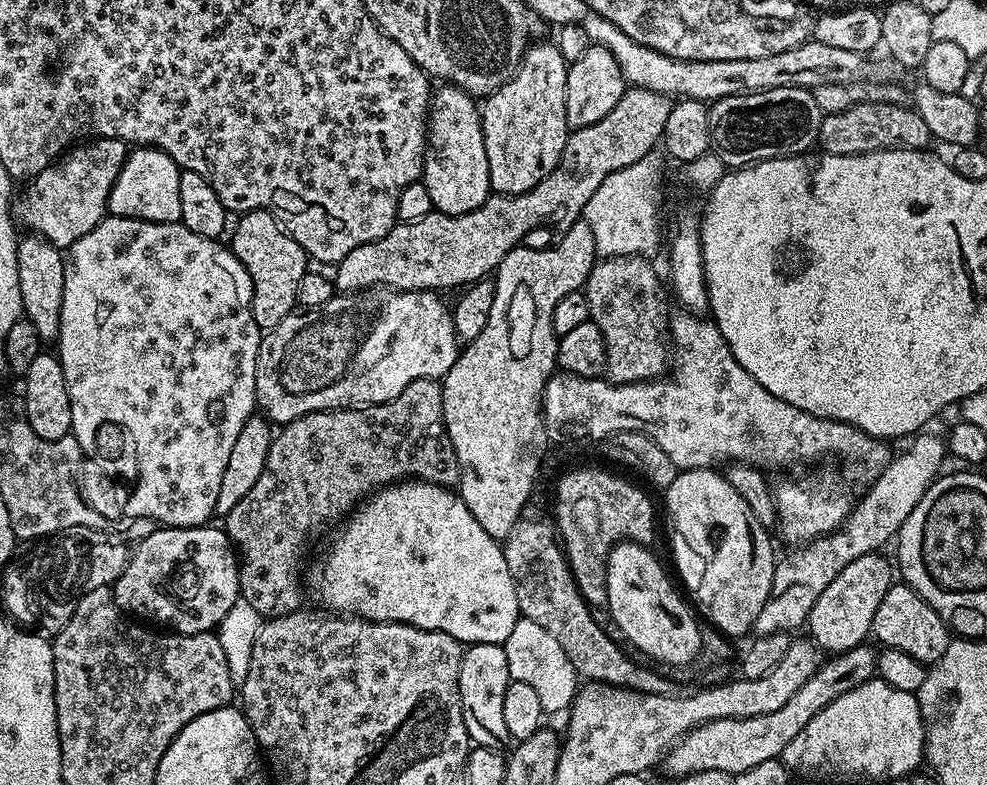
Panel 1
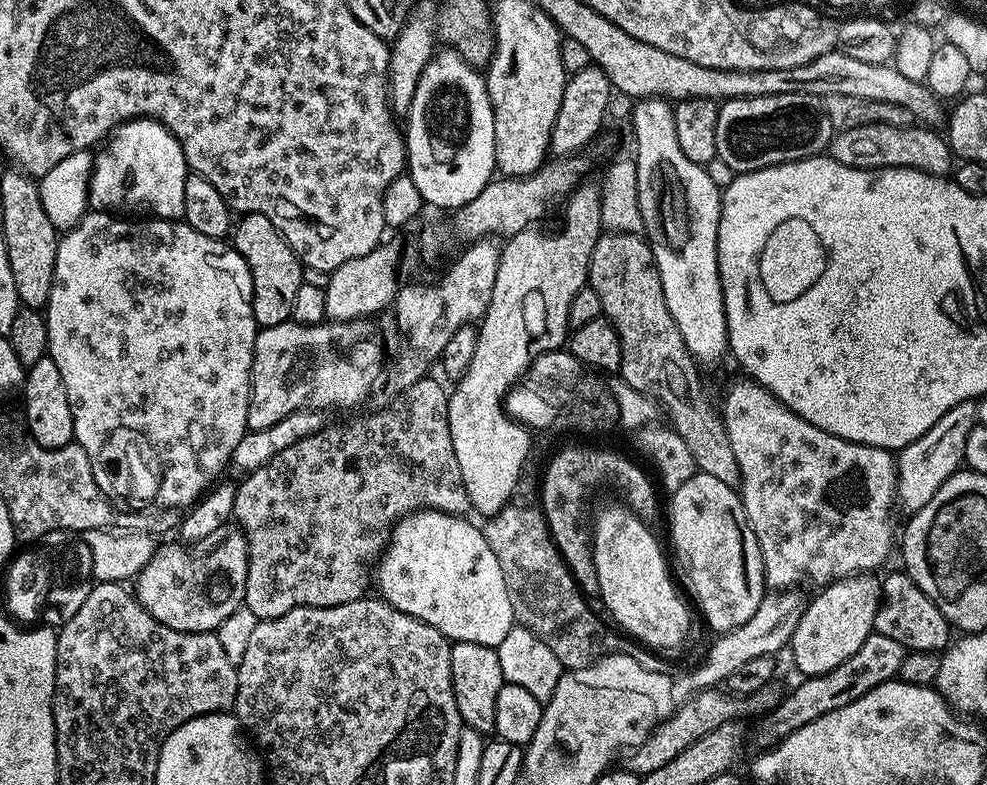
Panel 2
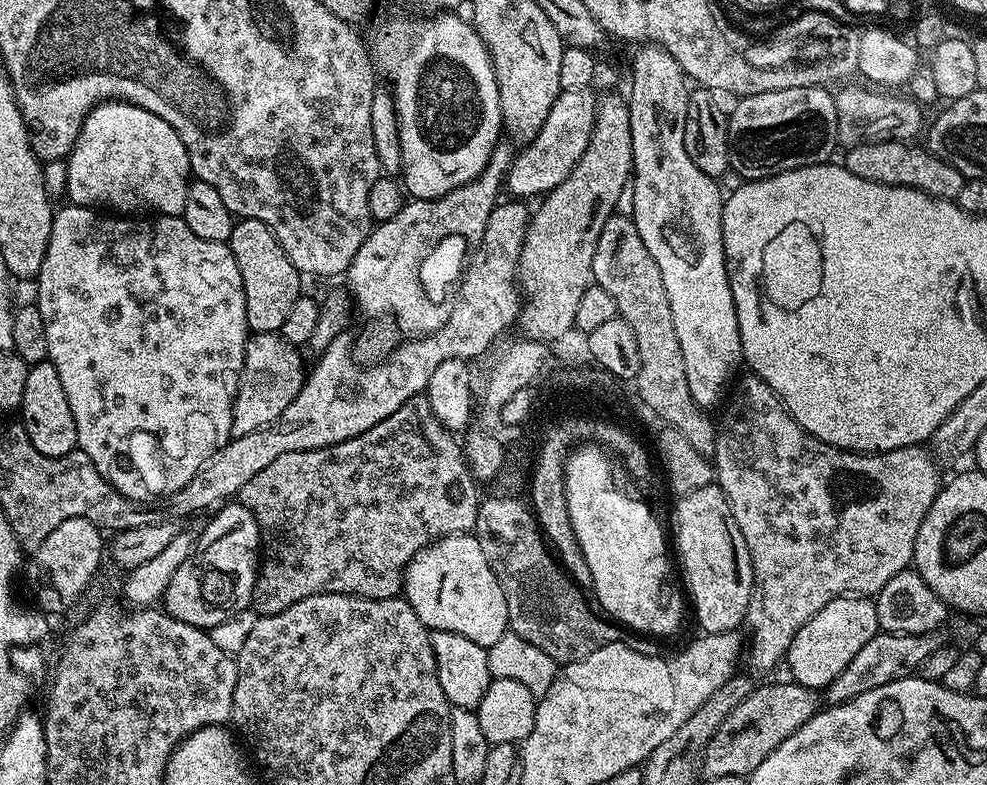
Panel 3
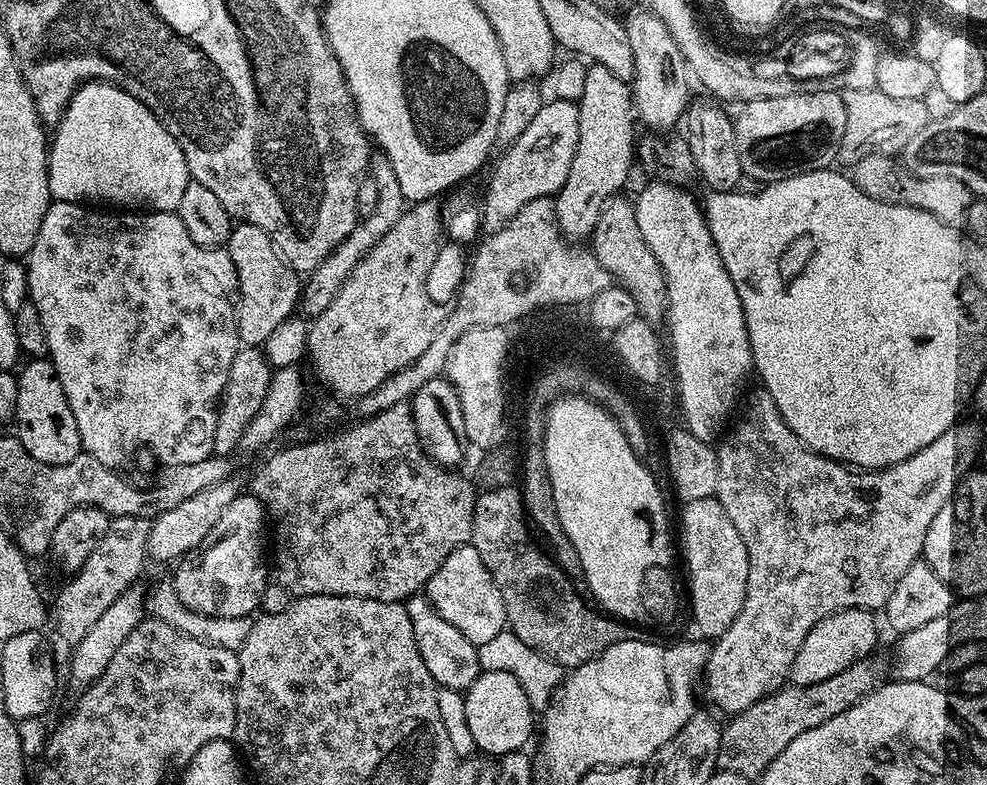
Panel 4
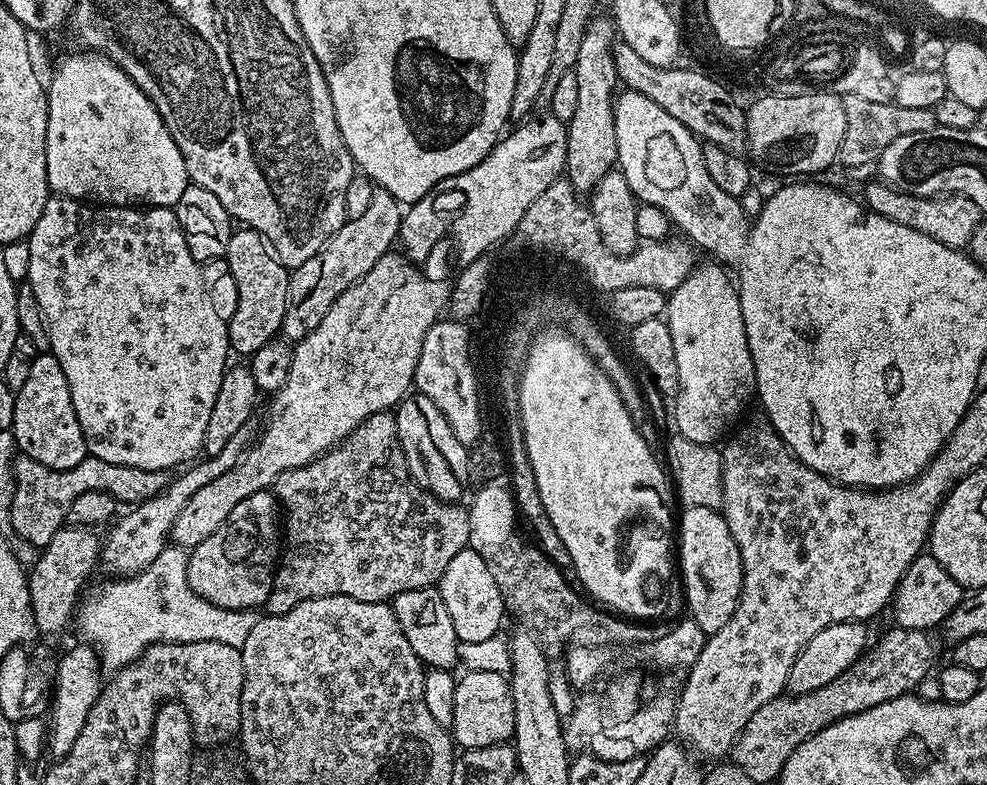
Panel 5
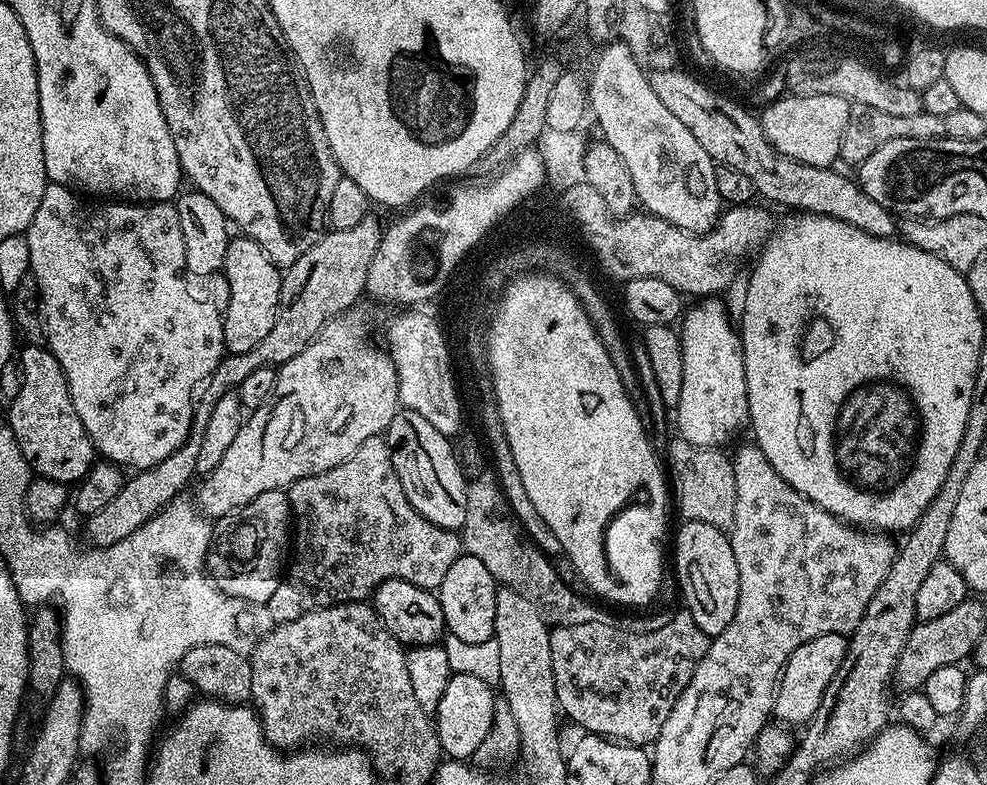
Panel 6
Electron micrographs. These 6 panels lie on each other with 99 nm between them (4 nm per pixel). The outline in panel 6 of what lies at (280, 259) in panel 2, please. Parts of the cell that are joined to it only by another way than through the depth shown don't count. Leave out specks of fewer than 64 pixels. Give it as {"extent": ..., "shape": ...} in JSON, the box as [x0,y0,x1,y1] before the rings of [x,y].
{"extent":[222,234,282,353],"shape":[[[236,234],[226,246],[222,277],[228,283],[228,304],[223,305],[224,347],[229,353],[249,352],[274,330],[276,316],[280,313],[280,281],[282,272],[278,265],[262,250],[262,246],[249,236]]]}

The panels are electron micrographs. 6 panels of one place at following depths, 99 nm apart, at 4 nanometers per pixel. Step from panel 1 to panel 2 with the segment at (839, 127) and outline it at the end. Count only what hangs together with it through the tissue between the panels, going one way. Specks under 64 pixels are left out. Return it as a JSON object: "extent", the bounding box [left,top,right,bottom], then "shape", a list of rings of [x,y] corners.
{"extent":[830,124,954,177],"shape":[[[859,124],[848,128],[844,132],[836,132],[832,137],[830,154],[842,166],[854,166],[855,168],[917,168],[931,176],[947,177],[954,168],[954,153],[947,139],[940,136],[939,131],[928,126],[905,126],[899,128],[893,124]]]}

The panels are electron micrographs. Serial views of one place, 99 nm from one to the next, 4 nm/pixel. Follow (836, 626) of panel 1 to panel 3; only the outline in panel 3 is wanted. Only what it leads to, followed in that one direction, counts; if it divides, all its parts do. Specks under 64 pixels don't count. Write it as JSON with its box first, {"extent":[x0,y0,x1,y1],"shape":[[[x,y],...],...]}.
{"extent":[786,596,881,690],"shape":[[[839,596],[836,600],[831,600],[806,626],[798,630],[794,636],[794,642],[788,647],[786,665],[792,671],[791,679],[802,685],[804,688],[813,690],[827,689],[834,678],[854,662],[854,656],[872,638],[881,631],[876,613],[875,603],[871,599],[863,596]]]}

